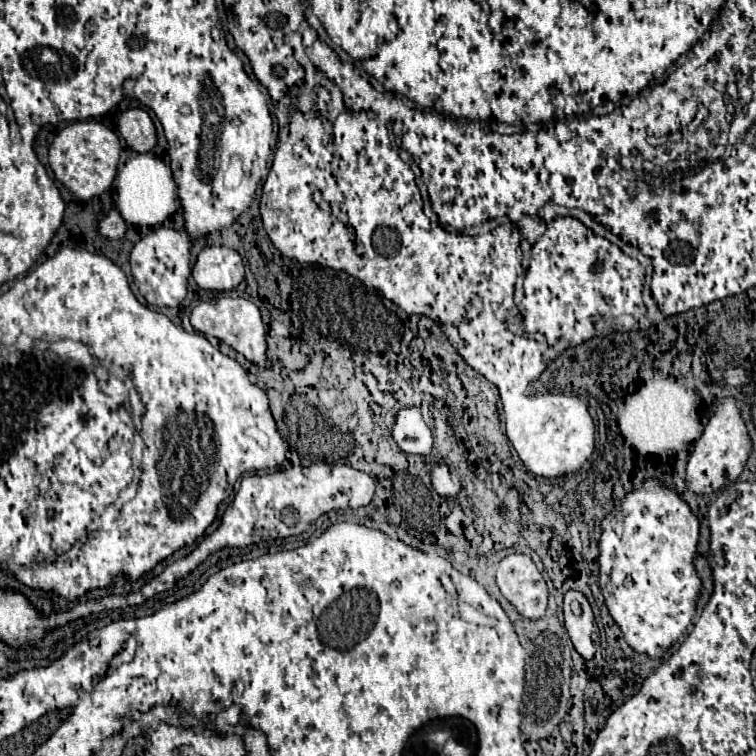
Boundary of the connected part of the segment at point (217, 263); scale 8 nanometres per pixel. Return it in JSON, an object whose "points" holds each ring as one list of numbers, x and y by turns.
{"points":[[206,247,200,251,196,265,192,269,194,281,208,291,230,291,242,283,242,277,238,277,238,259,232,257,230,247]]}

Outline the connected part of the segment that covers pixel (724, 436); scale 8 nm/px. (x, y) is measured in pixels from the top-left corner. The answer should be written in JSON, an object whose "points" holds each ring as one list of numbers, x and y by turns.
{"points":[[724,399,718,407,714,407,714,415,710,417,706,429,710,431,706,431,704,437,696,441,694,453,688,459,686,485,694,493,714,493,714,491,720,491,724,485,734,483,742,473,752,449,746,427,740,419,740,411,734,407,732,399]]}

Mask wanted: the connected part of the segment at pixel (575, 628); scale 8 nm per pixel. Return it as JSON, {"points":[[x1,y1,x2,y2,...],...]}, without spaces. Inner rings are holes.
{"points":[[568,591,564,595,564,615,566,615,566,631,576,647,576,651,588,661,594,657,598,645,600,645,600,633,596,627,596,621,592,619,592,609,586,601,586,597,578,591],[578,601,580,603,580,611,582,615,574,615,572,611,572,603]]}

